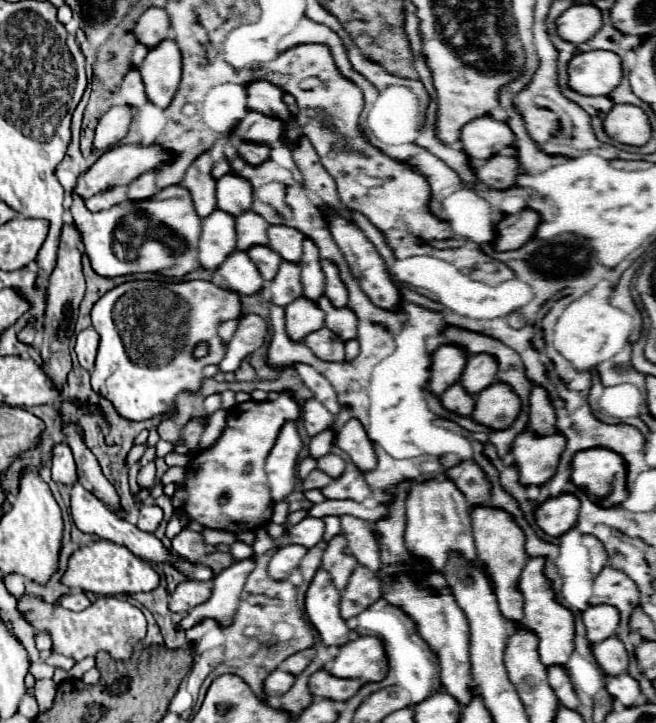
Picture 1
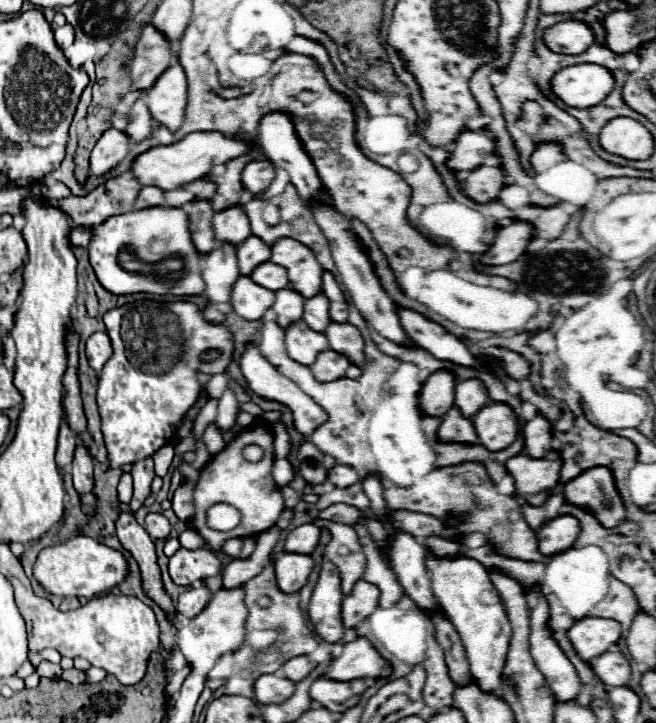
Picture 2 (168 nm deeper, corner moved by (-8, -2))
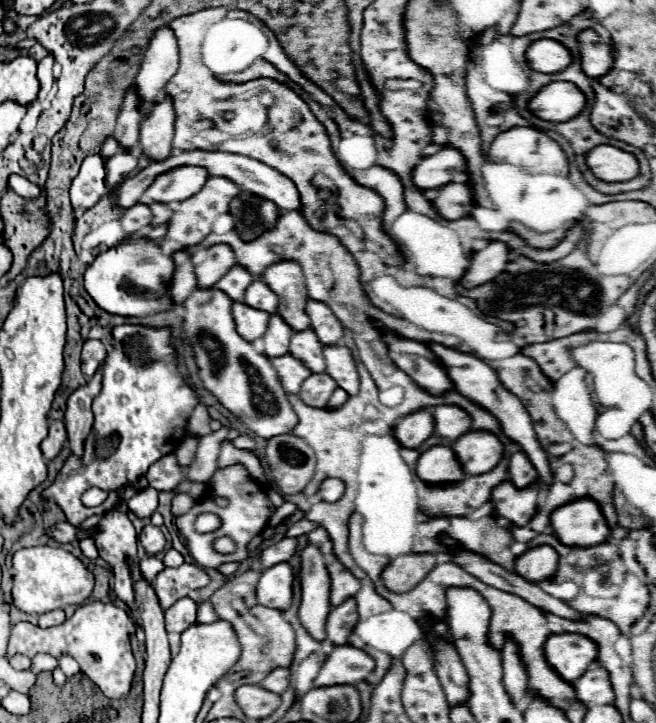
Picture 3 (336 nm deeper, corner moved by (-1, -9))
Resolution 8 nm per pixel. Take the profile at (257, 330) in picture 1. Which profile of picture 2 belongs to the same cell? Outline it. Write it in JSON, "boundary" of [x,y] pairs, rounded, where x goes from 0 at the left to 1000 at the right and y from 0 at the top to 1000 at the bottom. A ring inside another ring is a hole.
{"boundary":[[[334,516],[334,519],[325,519],[322,521],[322,527],[316,530],[316,544],[319,544],[319,549],[337,549],[337,544],[343,541],[343,535],[346,535],[346,530],[349,530],[349,521],[346,521],[346,516]]]}

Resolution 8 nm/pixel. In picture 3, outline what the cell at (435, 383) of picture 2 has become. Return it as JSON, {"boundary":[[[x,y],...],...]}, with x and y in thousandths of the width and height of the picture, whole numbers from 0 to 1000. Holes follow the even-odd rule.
{"boundary":[[[637,567],[610,578],[601,586],[601,603],[613,620],[640,620],[640,614],[659,603],[659,575]]]}

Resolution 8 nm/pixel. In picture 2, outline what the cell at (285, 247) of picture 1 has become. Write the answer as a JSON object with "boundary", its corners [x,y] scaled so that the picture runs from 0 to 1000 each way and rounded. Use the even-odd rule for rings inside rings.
{"boundary":[[[431,328],[419,333],[413,344],[416,344],[413,361],[438,372],[444,397],[450,402],[456,402],[462,411],[477,411],[486,405],[492,372],[468,339]]]}

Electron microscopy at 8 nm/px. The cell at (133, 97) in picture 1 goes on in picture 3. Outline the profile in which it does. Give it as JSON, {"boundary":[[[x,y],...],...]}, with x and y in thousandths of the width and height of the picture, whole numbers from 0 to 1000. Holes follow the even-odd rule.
{"boundary":[[[180,210],[174,219],[168,219],[162,224],[162,260],[165,260],[165,266],[174,266],[177,257],[204,232],[207,232],[207,219],[204,216],[189,216],[189,210]]]}

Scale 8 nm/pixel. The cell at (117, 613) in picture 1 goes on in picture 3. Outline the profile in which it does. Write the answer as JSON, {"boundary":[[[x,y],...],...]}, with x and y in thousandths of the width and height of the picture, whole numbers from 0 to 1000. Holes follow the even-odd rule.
{"boundary":[[[143,830],[143,833],[119,838],[113,852],[85,869],[64,871],[55,863],[27,860],[15,874],[9,907],[15,910],[21,905],[37,905],[49,910],[67,902],[67,905],[79,905],[88,910],[91,905],[107,905],[122,918],[122,927],[143,946],[149,946],[149,952],[165,965],[183,965],[198,957],[198,946],[201,946],[204,927],[207,927],[207,916],[201,907],[198,882],[195,882],[201,874],[207,874],[207,869],[192,844],[168,833],[159,835],[152,830]]]}

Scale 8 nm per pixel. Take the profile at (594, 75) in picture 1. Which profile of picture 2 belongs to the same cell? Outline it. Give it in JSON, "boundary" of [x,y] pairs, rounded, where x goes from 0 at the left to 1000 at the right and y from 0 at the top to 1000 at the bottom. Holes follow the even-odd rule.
{"boundary":[[[880,87],[855,95],[843,112],[843,129],[870,148],[904,148],[916,142],[934,123],[931,98],[910,87]]]}

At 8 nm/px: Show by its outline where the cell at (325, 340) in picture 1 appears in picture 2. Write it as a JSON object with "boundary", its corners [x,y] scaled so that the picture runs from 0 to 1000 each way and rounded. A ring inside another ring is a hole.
{"boundary":[[[498,483],[498,485],[486,488],[480,502],[474,505],[474,513],[486,527],[508,527],[508,524],[523,521],[529,508],[532,508],[532,497],[526,491],[514,488],[508,483]]]}

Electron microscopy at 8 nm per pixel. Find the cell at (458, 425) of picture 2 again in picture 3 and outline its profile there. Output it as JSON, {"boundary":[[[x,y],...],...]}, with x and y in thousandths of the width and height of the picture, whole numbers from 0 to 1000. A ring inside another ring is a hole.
{"boundary":[[[659,617],[655,622],[643,625],[634,645],[634,656],[652,672],[695,669],[710,661],[707,650],[701,647],[701,639],[683,617]]]}

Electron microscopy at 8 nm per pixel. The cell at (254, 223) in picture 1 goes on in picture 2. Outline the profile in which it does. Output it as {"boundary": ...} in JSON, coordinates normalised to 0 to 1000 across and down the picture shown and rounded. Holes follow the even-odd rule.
{"boundary":[[[383,325],[377,328],[377,333],[361,339],[361,355],[364,355],[364,375],[380,380],[395,364],[410,361],[413,342],[401,331]]]}

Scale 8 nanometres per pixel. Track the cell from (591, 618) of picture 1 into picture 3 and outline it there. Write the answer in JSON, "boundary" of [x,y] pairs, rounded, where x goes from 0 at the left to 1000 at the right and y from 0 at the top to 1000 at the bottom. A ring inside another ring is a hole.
{"boundary":[[[841,877],[829,888],[829,910],[857,941],[875,943],[909,913],[909,891],[884,877]]]}

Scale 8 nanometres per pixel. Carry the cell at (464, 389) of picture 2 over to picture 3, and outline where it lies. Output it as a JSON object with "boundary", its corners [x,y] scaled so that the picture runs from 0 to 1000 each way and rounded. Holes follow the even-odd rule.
{"boundary":[[[662,562],[649,570],[655,570],[662,578],[662,600],[677,609],[692,611],[713,598],[713,575],[707,575],[707,567],[698,562]]]}

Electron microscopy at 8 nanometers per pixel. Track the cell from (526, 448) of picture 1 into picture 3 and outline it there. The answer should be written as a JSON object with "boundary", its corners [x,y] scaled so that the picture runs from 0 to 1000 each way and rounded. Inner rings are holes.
{"boundary":[[[768,667],[762,669],[762,675],[753,675],[750,680],[753,714],[768,714],[787,728],[802,728],[808,716],[817,711],[817,689],[817,669],[808,669],[805,675],[799,675],[799,680],[787,680],[780,669]]]}

